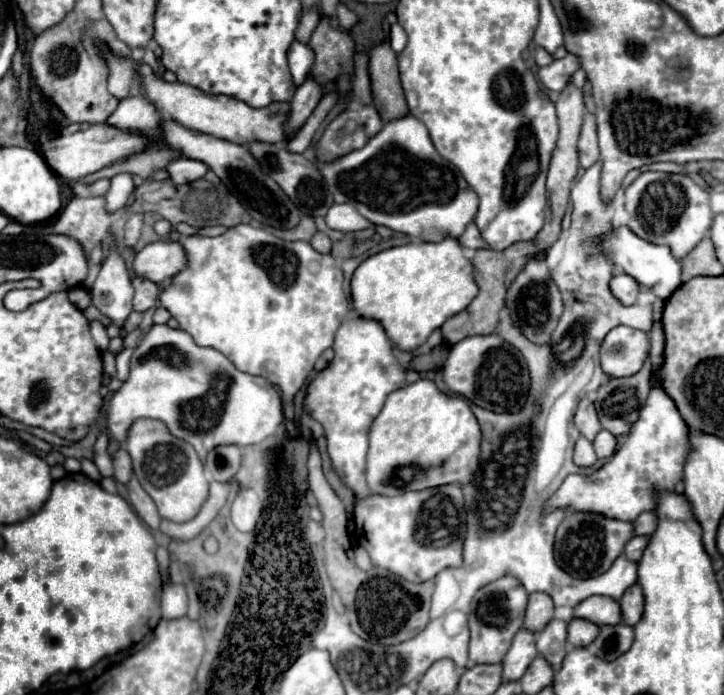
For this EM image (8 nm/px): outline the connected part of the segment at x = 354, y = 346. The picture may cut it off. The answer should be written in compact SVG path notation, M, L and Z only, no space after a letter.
M362 317L346 319L336 333L332 349L334 359L308 385L308 397L304 403L308 413L324 425L328 455L338 475L354 491L354 495L362 499L370 495L364 477L370 423L374 421L376 413L380 413L388 393L406 385L406 375L398 365L392 353L392 343L378 321Z

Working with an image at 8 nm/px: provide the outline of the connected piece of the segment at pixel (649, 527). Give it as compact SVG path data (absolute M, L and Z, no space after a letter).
M652 511L642 513L632 525L634 525L636 535L650 535L656 529L656 515Z

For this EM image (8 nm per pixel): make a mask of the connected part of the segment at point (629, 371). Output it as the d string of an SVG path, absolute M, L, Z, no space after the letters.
M614 327L600 349L604 373L610 377L628 377L642 369L650 351L650 335L632 327Z

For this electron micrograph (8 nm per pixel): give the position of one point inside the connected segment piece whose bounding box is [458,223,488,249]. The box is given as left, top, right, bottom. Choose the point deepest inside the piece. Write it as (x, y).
(471, 239)

